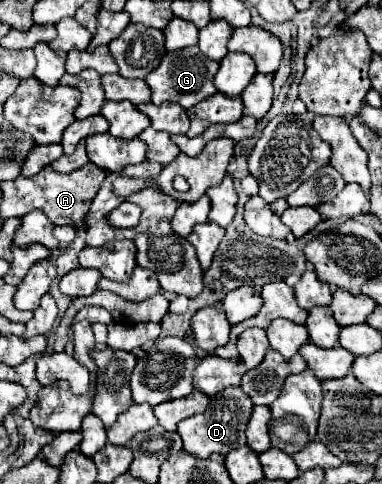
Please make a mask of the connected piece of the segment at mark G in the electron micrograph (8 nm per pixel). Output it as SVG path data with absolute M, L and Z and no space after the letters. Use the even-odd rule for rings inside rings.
M198 45L186 47L184 57L180 57L180 53L166 53L166 57L160 61L160 65L154 71L150 71L146 77L146 83L152 89L152 99L156 99L152 103L154 105L178 103L184 109L190 109L198 101L204 101L206 97L210 97L218 91L214 87L216 71L218 71L218 61L210 61L206 55L202 55ZM158 99L168 99L168 101L158 101Z

